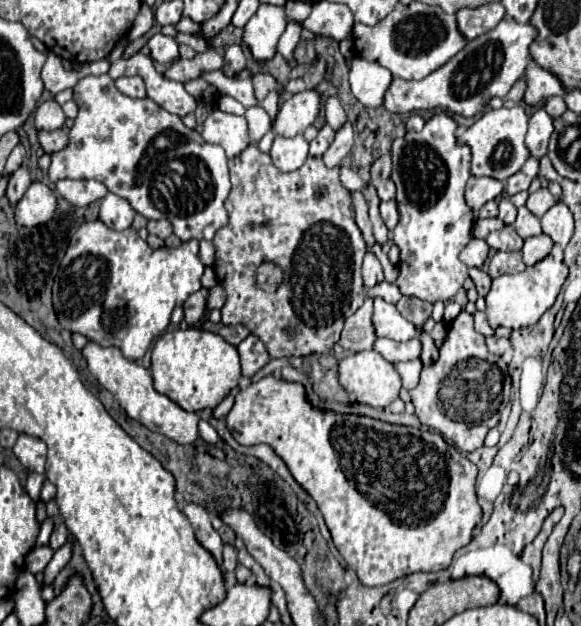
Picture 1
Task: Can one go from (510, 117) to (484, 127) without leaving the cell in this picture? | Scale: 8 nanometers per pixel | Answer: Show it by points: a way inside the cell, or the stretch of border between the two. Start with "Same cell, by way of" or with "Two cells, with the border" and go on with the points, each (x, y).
Same cell, by way of (497, 120)

